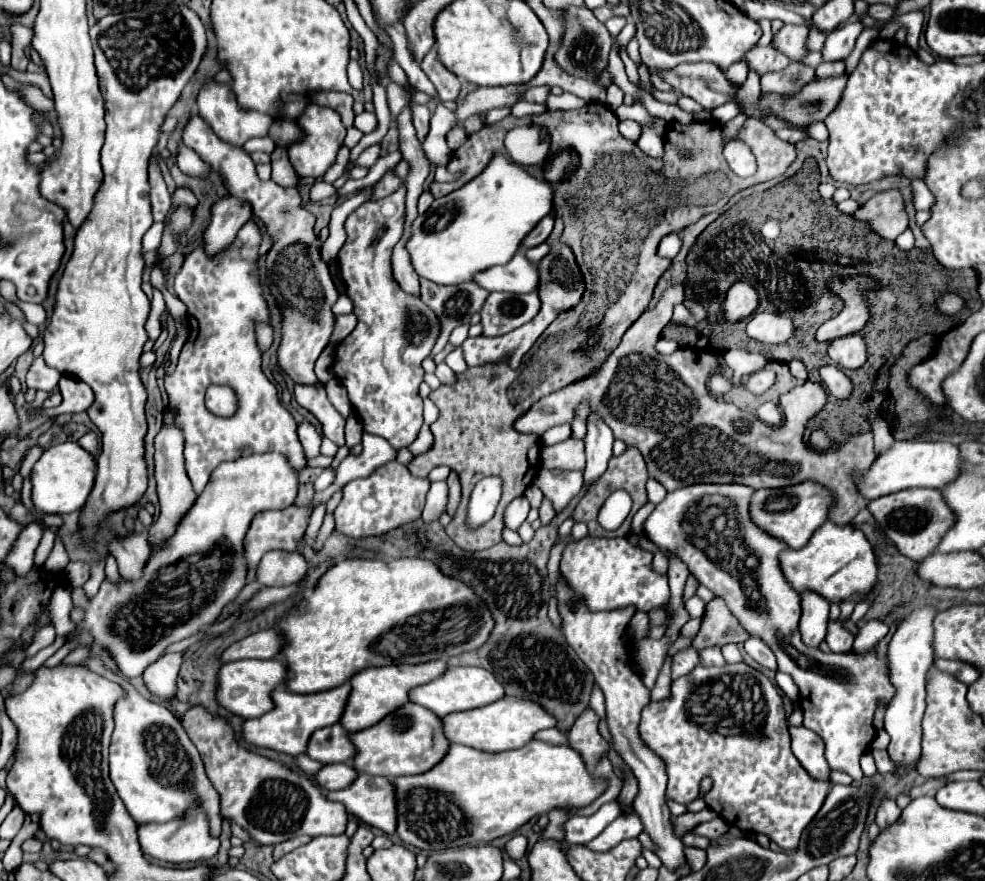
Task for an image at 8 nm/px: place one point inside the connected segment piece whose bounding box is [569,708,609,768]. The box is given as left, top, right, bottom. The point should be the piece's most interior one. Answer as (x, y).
(585, 738)

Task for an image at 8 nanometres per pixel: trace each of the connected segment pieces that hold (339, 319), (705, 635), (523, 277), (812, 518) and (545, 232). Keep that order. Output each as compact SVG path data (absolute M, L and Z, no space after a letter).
M343 314L343 316L335 316L335 328L329 340L329 346L337 346L345 336L349 336L353 332L353 328L357 326L357 318L355 314Z
M715 596L713 600L707 602L705 616L701 618L703 624L705 624L705 618L709 614L715 616L715 628L699 628L697 636L693 638L693 646L697 650L703 650L709 644L711 646L725 646L729 642L745 642L745 638L749 636L747 630L731 614L731 610L727 608L727 604L725 604L723 598Z
M517 252L509 266L493 266L493 270L485 270L477 274L475 282L485 286L489 292L515 292L527 294L537 290L539 284L539 266L529 262L523 252Z
M817 480L799 482L795 486L783 486L783 488L761 488L753 496L753 520L775 538L783 538L783 542L789 544L789 548L803 548L813 532L829 520L829 510L835 504L835 496L831 490L827 490Z
M545 216L529 234L529 238L525 238L525 246L521 246L521 250L527 250L527 248L533 248L533 246L539 246L541 242L545 242L551 232L553 232L553 226L555 226L555 220L551 216Z

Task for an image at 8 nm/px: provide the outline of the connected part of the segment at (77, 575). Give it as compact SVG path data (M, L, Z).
M69 562L67 568L65 568L65 574L67 574L71 586L79 588L91 578L91 568L87 564L83 564L83 562Z

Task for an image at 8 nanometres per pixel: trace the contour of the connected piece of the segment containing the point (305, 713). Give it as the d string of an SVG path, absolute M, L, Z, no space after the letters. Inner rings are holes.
M345 682L333 690L325 690L325 692L317 692L317 694L295 694L285 688L275 690L273 692L275 708L269 714L263 714L261 718L247 720L243 726L243 736L247 742L263 746L263 748L271 748L271 750L285 752L291 756L303 754L307 750L309 738L315 730L325 728L325 726L333 726L341 720L349 692L351 692L349 682Z

